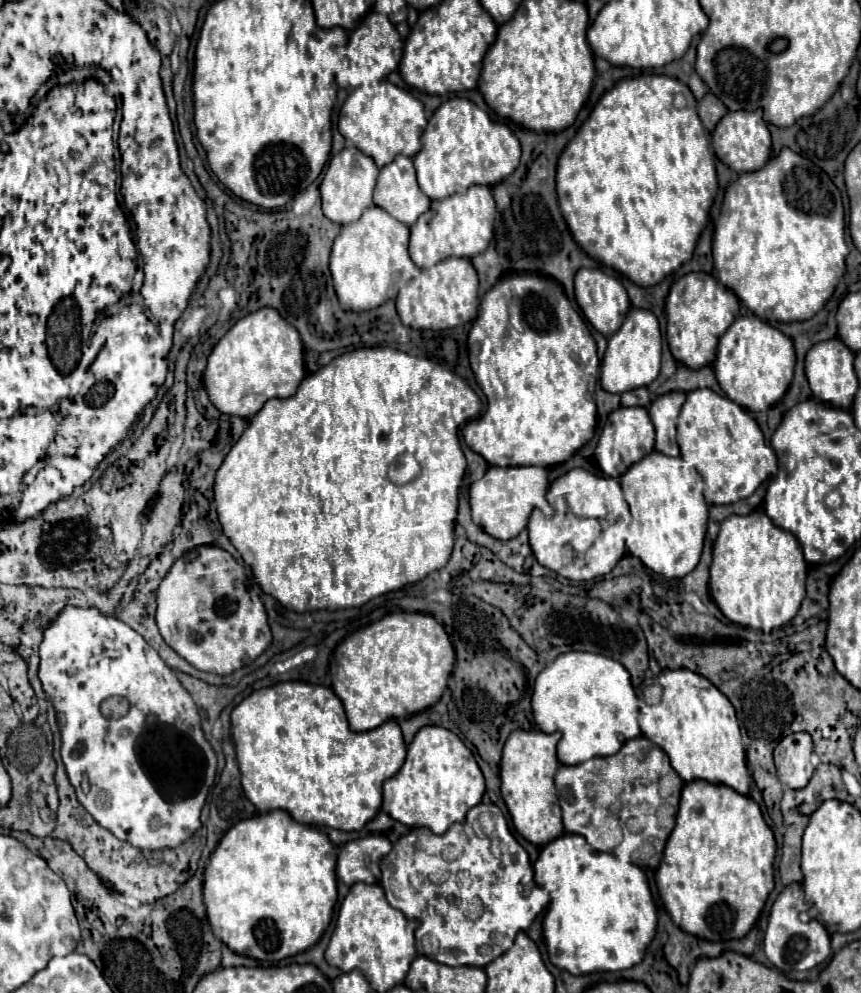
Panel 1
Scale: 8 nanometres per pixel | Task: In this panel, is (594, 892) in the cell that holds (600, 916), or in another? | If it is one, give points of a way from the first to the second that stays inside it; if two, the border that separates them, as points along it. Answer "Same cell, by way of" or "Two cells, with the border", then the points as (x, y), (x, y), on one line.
Same cell, by way of (596, 904)

